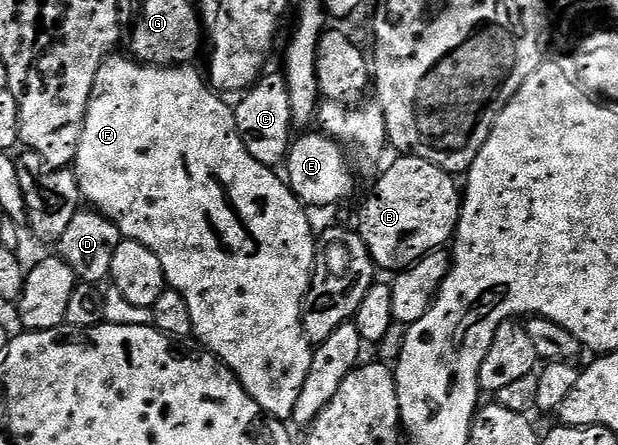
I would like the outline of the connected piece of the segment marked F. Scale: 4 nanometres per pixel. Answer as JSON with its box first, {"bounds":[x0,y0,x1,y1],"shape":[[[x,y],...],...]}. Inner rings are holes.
{"bounds":[73,54,317,422],"shape":[[[112,54],[97,72],[97,82],[93,82],[93,94],[89,110],[85,114],[85,126],[81,130],[81,142],[75,155],[73,171],[79,183],[79,194],[87,200],[94,211],[109,218],[119,228],[124,240],[136,240],[141,246],[149,246],[161,262],[168,285],[176,288],[189,305],[189,315],[193,317],[193,336],[206,351],[215,356],[231,373],[239,379],[239,384],[257,402],[268,416],[284,422],[290,421],[293,406],[297,406],[297,397],[301,386],[305,386],[305,374],[309,374],[313,345],[303,333],[303,300],[311,288],[311,274],[315,270],[317,251],[317,232],[311,229],[308,209],[302,200],[291,192],[291,186],[275,168],[266,168],[241,142],[237,130],[234,107],[226,104],[218,91],[209,87],[204,73],[195,66],[160,66],[142,63],[130,55]]]}

